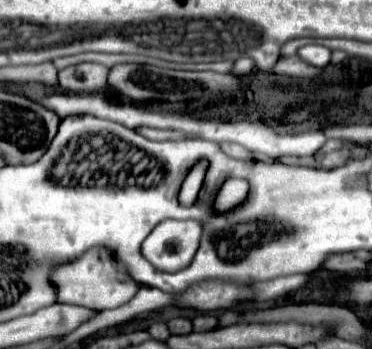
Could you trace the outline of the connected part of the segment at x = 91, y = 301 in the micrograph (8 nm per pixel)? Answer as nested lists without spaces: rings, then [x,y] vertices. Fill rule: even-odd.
[[[92,248],[84,252],[80,258],[74,258],[70,262],[64,262],[52,270],[52,286],[58,292],[60,304],[76,304],[84,308],[92,308],[96,312],[106,308],[118,308],[132,300],[136,292],[140,290],[140,284],[136,284],[130,274],[126,282],[126,266],[116,262],[116,256],[108,248]]]

